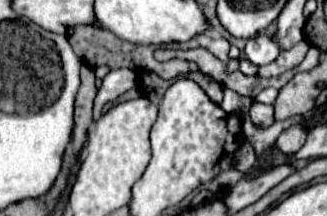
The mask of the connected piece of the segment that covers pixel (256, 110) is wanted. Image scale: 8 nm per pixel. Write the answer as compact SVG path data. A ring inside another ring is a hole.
M255 101L250 108L250 117L256 127L268 127L275 121L274 107Z

